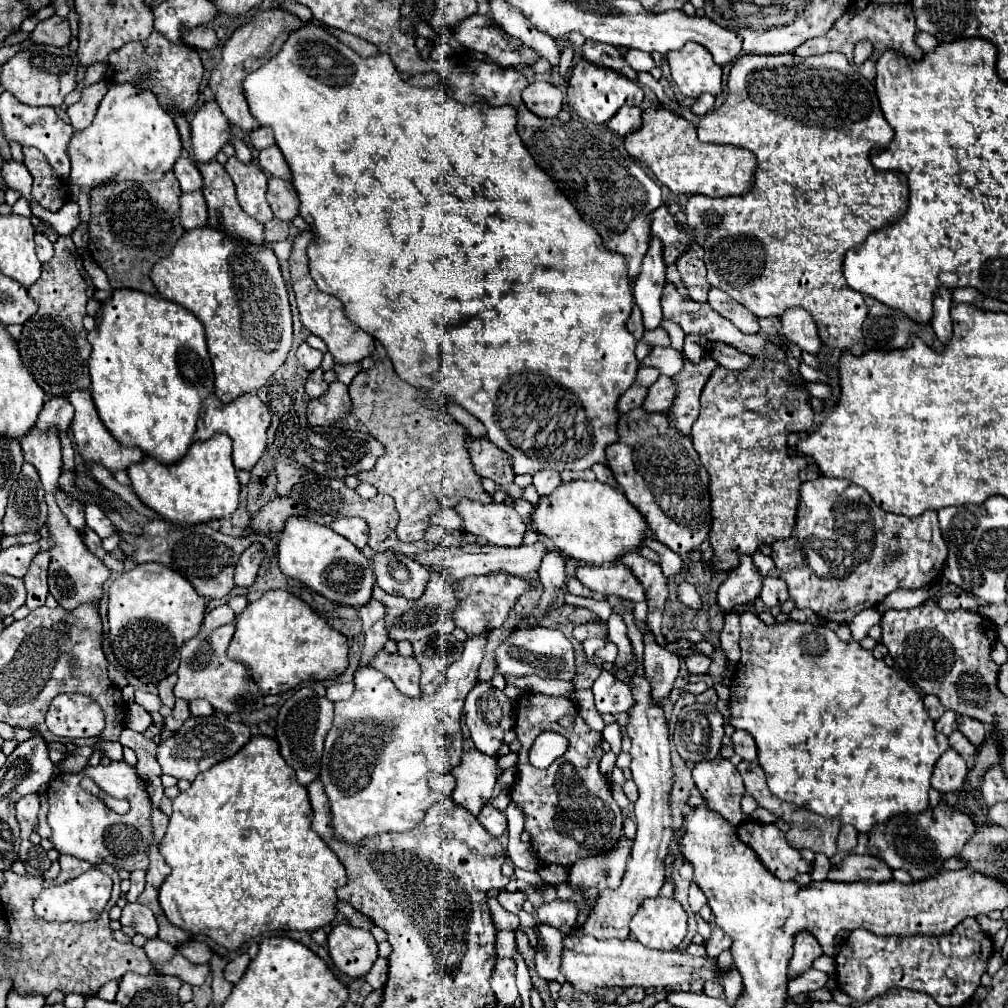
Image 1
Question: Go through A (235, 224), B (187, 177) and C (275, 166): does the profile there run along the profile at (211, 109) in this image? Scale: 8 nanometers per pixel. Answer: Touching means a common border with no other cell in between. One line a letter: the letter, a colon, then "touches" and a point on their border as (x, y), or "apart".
A: touches (206, 161)
B: touches (191, 160)
C: apart

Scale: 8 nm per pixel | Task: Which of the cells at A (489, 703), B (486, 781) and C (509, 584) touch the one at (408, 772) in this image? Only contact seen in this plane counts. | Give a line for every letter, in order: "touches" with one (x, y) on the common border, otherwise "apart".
A: touches (465, 697)
B: touches (460, 758)
C: touches (478, 635)

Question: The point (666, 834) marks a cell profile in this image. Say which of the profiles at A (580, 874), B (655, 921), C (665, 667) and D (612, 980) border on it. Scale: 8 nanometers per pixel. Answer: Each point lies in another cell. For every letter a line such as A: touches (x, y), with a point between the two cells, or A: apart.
A: touches (624, 870)
B: touches (637, 910)
C: touches (650, 691)
D: touches (604, 938)

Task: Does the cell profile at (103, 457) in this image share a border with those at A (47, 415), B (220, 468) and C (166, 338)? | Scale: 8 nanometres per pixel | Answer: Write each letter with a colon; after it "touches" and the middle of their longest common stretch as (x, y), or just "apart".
A: touches (73, 412)
B: touches (136, 462)
C: touches (108, 429)

